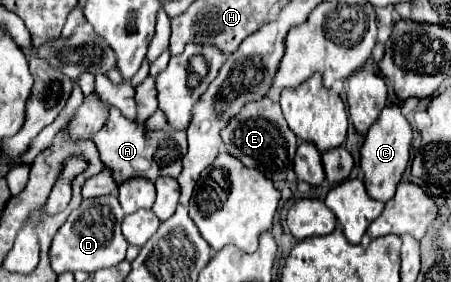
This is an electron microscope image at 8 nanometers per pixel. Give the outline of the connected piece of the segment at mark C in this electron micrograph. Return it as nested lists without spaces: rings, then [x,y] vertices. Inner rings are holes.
[[[386,106],[380,114],[380,118],[372,124],[372,128],[366,134],[366,140],[360,150],[360,168],[364,174],[364,186],[370,198],[388,202],[394,198],[396,186],[402,178],[402,172],[408,166],[410,158],[410,142],[412,142],[412,128],[408,120],[402,116],[398,106]]]

